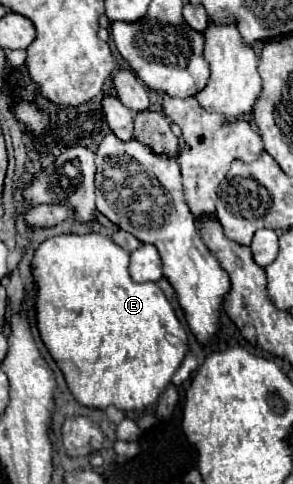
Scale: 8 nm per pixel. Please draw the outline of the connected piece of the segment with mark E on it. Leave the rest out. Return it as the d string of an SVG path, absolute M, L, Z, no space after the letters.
M86 233L86 235L58 235L52 239L46 239L44 243L40 243L40 247L34 251L34 259L32 259L32 277L36 283L36 297L34 297L34 309L36 309L36 327L40 331L42 343L46 345L48 353L52 355L52 359L56 361L56 365L60 367L60 371L64 373L66 385L70 389L70 393L74 395L74 399L86 407L96 407L96 409L106 409L108 405L114 405L122 411L144 411L148 407L152 407L156 403L156 399L160 397L160 393L166 389L166 385L170 383L172 375L176 373L176 369L180 367L186 351L188 351L188 337L186 331L182 329L180 321L176 319L176 313L172 309L172 305L168 303L166 295L160 291L160 287L156 283L134 283L130 279L128 273L128 263L130 263L130 253L126 249L122 249L120 245L116 245L112 239L98 235L98 233Z

